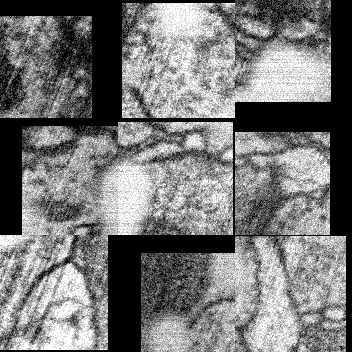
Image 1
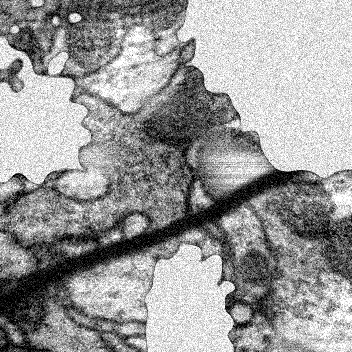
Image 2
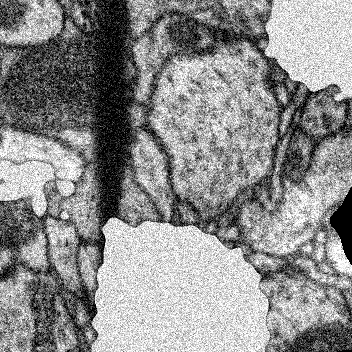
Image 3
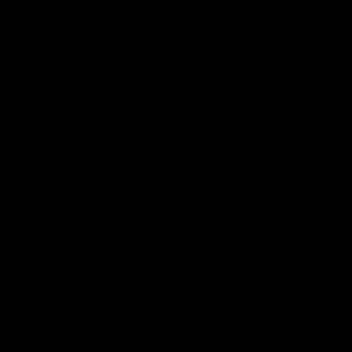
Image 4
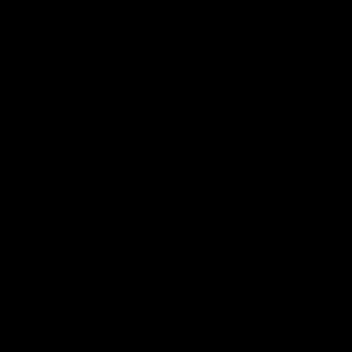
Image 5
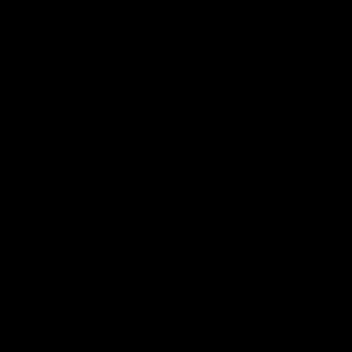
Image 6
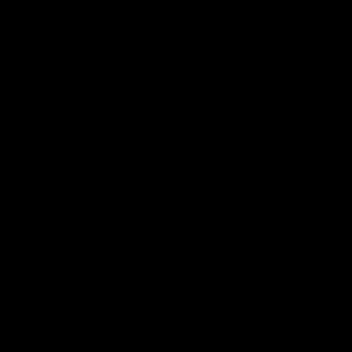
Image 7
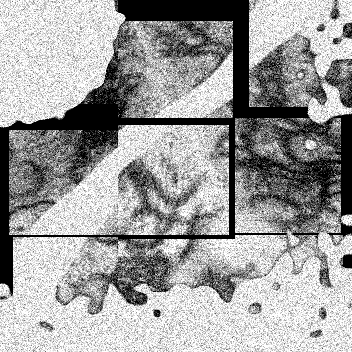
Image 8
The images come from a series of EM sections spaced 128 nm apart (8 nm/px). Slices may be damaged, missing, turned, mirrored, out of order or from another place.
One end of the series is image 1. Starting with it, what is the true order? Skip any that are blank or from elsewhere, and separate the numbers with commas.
1, 3, 8, 2

